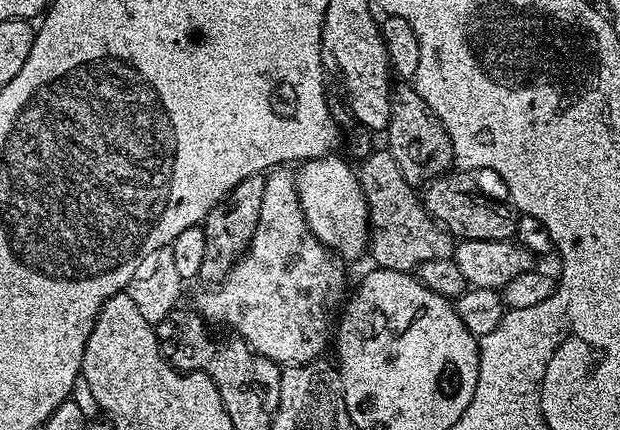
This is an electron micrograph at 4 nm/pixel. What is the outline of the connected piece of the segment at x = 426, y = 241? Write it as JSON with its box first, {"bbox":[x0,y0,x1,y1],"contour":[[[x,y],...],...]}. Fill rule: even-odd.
{"bbox":[356,148,455,273],"contour":[[[375,148],[361,158],[359,165],[362,166],[356,169],[358,182],[364,191],[370,216],[368,257],[374,260],[377,268],[409,273],[417,270],[420,263],[428,263],[428,259],[453,258],[455,238],[422,206],[419,190],[400,175],[400,167],[396,159],[392,159],[389,149]]]}

